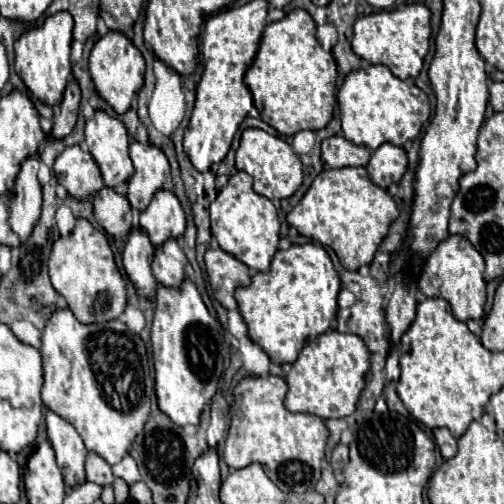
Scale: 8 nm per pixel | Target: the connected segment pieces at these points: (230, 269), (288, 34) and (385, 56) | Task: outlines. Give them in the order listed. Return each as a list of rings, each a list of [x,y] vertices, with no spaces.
[[[208,248],[206,256],[204,256],[204,262],[206,262],[208,282],[212,286],[214,298],[226,310],[234,310],[236,308],[234,290],[238,286],[248,286],[248,282],[250,282],[250,268],[244,266],[232,254],[224,252],[222,248]]]
[[[294,8],[282,20],[268,24],[244,76],[244,84],[254,96],[254,106],[260,110],[260,118],[282,136],[324,128],[336,106],[336,62],[330,52],[322,50],[314,32],[316,22],[302,8]]]
[[[404,4],[394,10],[382,10],[362,16],[354,24],[352,48],[366,62],[388,66],[390,72],[400,80],[416,78],[430,48],[430,16],[432,14],[424,4]]]

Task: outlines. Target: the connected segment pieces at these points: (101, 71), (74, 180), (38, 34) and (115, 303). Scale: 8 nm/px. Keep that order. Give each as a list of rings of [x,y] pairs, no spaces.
[[[108,32],[104,38],[100,38],[90,54],[90,76],[94,80],[96,92],[102,100],[106,100],[116,114],[124,114],[130,104],[132,98],[138,94],[138,90],[144,84],[144,58],[138,52],[138,48],[120,32]]]
[[[70,146],[56,158],[54,174],[76,200],[86,200],[104,188],[94,158],[80,146]]]
[[[54,14],[40,28],[28,30],[16,42],[16,60],[14,68],[30,94],[44,102],[46,106],[58,106],[62,102],[64,88],[72,78],[70,66],[70,44],[72,44],[72,16],[70,14]]]
[[[76,220],[70,236],[58,238],[48,260],[50,282],[68,302],[68,308],[82,324],[100,324],[118,318],[126,308],[126,282],[114,264],[114,254],[106,236],[88,220]]]

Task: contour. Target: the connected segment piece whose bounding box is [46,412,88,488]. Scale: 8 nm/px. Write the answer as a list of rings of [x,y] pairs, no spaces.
[[[48,412],[46,416],[48,424],[48,440],[56,452],[58,468],[64,476],[66,486],[74,488],[82,482],[86,482],[84,474],[84,462],[86,462],[86,448],[82,438],[76,434],[74,426],[68,426],[58,414]]]

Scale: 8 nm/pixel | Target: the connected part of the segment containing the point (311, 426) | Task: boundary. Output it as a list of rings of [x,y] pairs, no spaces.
[[[248,376],[238,382],[234,388],[234,402],[230,406],[230,430],[224,446],[224,460],[230,468],[244,468],[252,462],[260,462],[268,478],[282,492],[306,492],[316,486],[320,480],[320,462],[324,460],[324,448],[328,440],[328,428],[322,418],[314,414],[292,414],[284,406],[284,398],[288,392],[288,384],[280,376]]]

